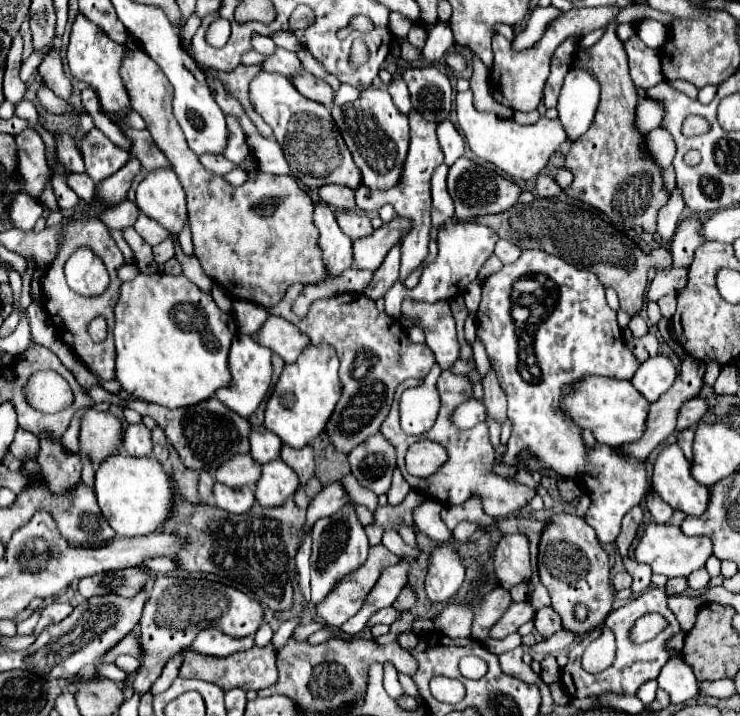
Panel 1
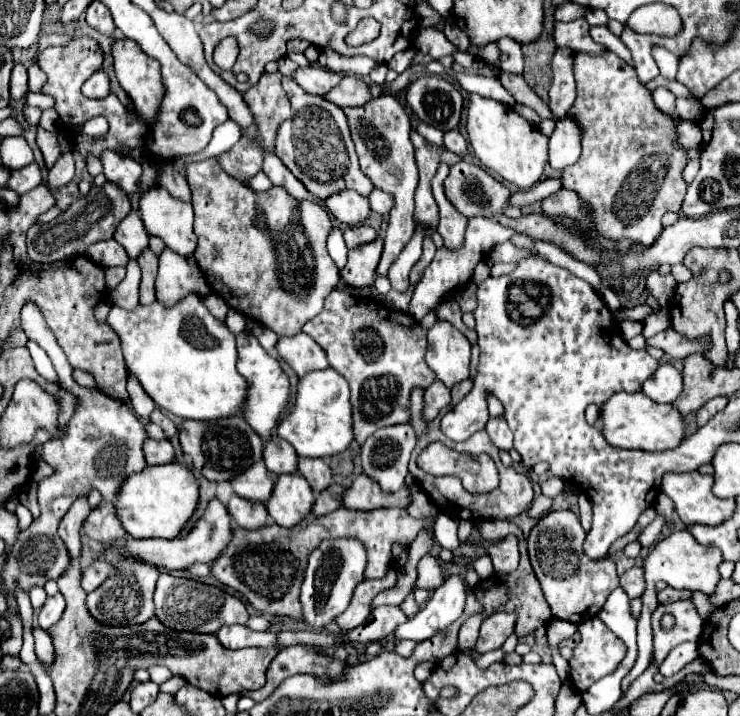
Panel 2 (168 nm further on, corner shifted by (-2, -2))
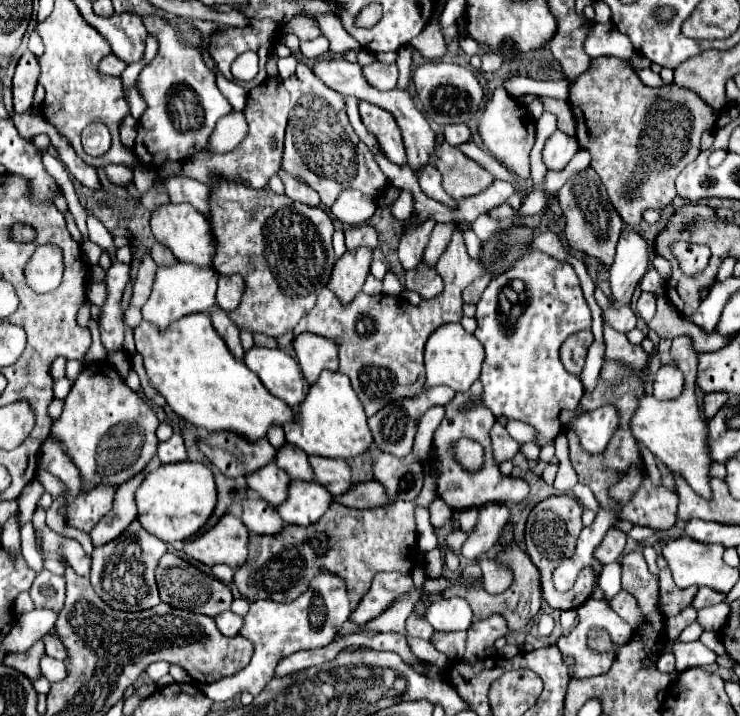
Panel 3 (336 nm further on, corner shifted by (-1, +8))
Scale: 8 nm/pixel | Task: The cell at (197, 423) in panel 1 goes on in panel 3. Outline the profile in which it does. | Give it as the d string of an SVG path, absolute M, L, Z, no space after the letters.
M202 433L198 445L226 477L246 477L276 457L268 439L250 443L236 433Z

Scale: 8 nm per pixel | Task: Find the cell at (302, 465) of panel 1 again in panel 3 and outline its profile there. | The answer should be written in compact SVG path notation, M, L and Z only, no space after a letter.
M308 457L310 465L316 473L316 481L324 485L334 497L346 493L352 483L352 473L346 461L342 459L324 459L324 457Z

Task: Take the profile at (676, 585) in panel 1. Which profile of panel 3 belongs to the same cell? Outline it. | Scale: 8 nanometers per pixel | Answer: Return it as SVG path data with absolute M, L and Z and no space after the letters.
M666 567L660 569L658 577L660 577L660 607L662 607L662 613L666 617L674 617L692 603L698 587L692 585L692 587L686 587L686 589L678 589L674 585L674 579L670 577L670 569L666 569Z

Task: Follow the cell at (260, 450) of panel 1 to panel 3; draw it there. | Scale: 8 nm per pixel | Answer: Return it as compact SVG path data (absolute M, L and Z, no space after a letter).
M286 443L282 449L278 449L278 455L276 455L276 463L286 469L286 473L292 477L292 479L300 479L300 481L314 481L314 471L310 469L310 463L308 463L308 455L302 453L302 449Z

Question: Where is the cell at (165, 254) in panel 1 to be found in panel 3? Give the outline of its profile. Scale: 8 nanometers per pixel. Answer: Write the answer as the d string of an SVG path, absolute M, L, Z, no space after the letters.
M178 261L174 267L158 267L152 295L142 307L142 317L154 327L158 327L160 331L166 331L166 327L172 321L178 321L192 313L210 311L214 307L216 281L218 281L218 273L214 269L200 269L196 265L182 263L182 261Z

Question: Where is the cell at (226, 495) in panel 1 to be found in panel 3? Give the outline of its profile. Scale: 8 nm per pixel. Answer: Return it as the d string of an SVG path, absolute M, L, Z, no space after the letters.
M246 499L242 507L244 507L242 521L254 535L274 535L280 533L286 525L278 511L262 499Z

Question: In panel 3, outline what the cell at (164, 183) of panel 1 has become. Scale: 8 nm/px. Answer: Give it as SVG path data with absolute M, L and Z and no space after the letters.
M174 203L162 205L152 213L150 227L152 227L152 233L154 233L156 241L170 247L170 251L174 253L174 257L178 261L192 263L192 265L206 267L206 269L212 267L214 249L216 249L212 229L210 229L208 219L204 215L200 215L194 207L190 207L190 205L174 205Z

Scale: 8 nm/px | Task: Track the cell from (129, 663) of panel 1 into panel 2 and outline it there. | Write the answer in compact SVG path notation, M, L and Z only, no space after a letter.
M149 667L147 669L149 671L149 677L151 677L151 681L153 683L157 683L157 685L161 685L161 683L165 683L173 673L167 669L167 667Z

